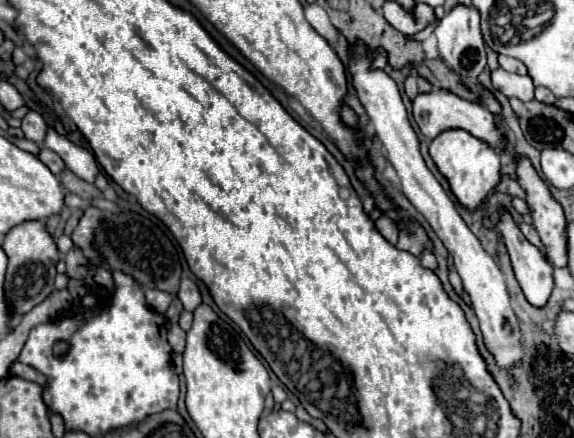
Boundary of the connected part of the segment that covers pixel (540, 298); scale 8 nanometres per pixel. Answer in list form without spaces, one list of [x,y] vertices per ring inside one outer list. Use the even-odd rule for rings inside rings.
[[[502,211],[498,231],[506,243],[506,249],[512,259],[512,267],[516,273],[516,279],[528,299],[534,307],[546,307],[552,289],[554,289],[554,277],[552,267],[542,261],[542,253],[538,253],[538,247],[530,245],[518,225],[512,221],[512,217]]]

